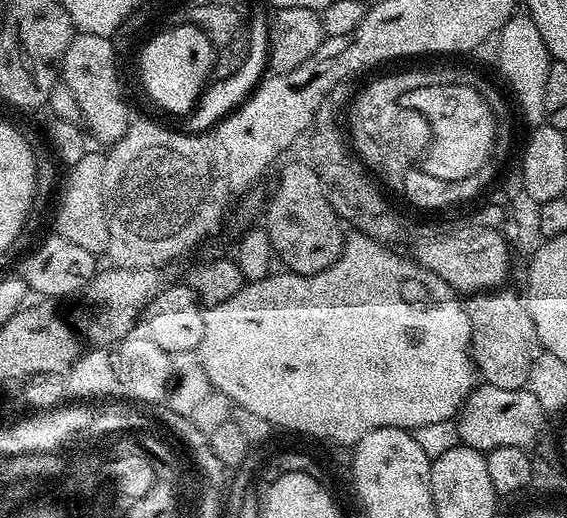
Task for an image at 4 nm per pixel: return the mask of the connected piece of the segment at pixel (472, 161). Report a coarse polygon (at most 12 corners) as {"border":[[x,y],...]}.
{"border":[[462,83],[411,89],[437,143],[424,173],[470,177],[490,160],[499,123]]}

